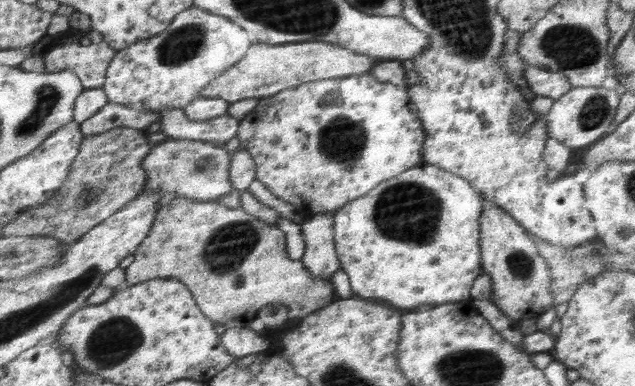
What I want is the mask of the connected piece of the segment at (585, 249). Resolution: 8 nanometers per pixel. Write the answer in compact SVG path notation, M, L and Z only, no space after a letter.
M600 239L584 242L574 248L562 248L562 246L550 244L544 240L536 240L536 244L541 255L545 257L550 275L553 277L554 306L569 302L570 298L577 293L576 289L589 279L596 278L597 275L604 274L606 271L614 271L610 269L610 263L606 263L608 261L604 255L606 246Z

